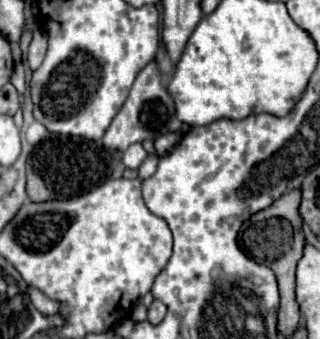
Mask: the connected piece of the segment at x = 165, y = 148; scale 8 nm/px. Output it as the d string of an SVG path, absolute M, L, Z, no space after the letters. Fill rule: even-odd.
M166 133L166 135L158 137L156 139L156 153L166 155L180 141L180 137L182 137L182 133Z

